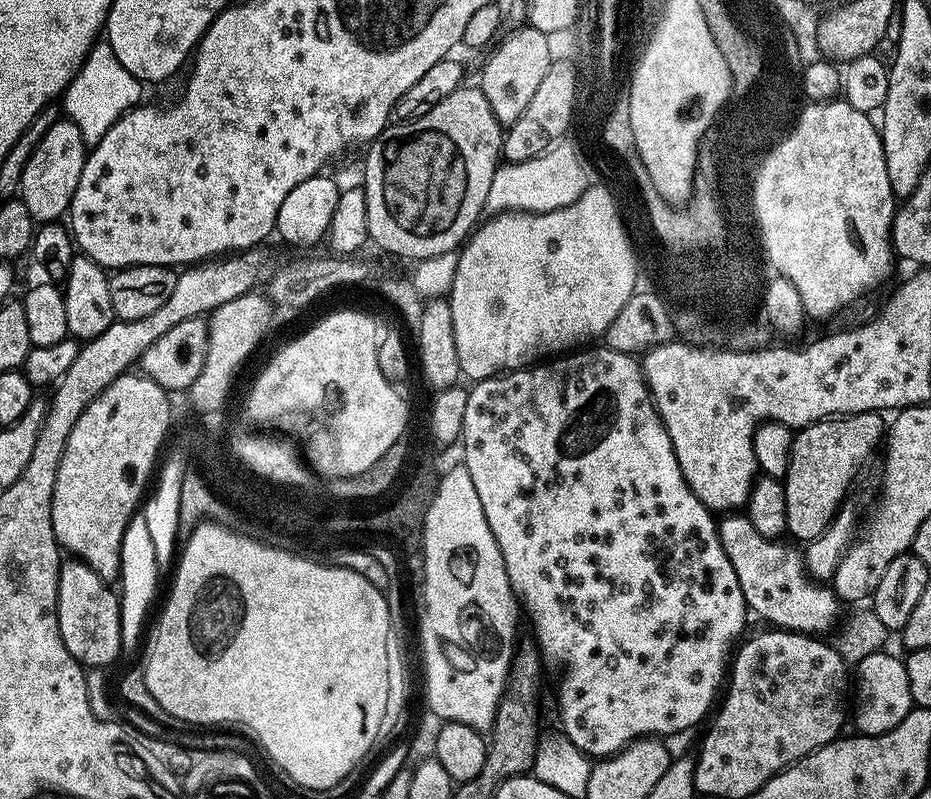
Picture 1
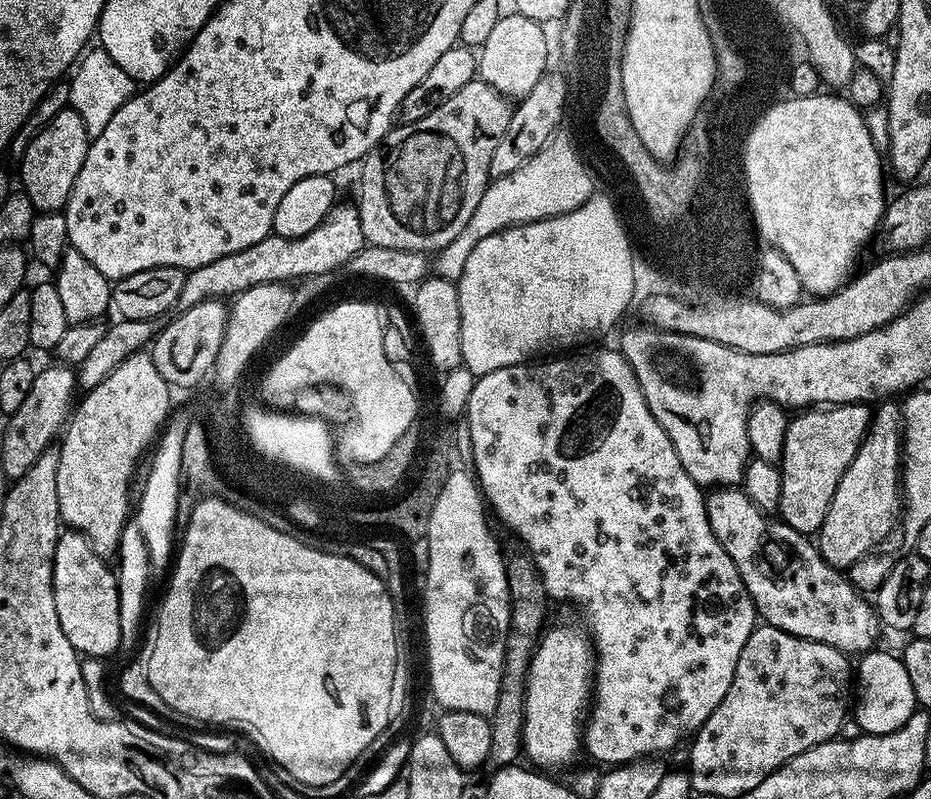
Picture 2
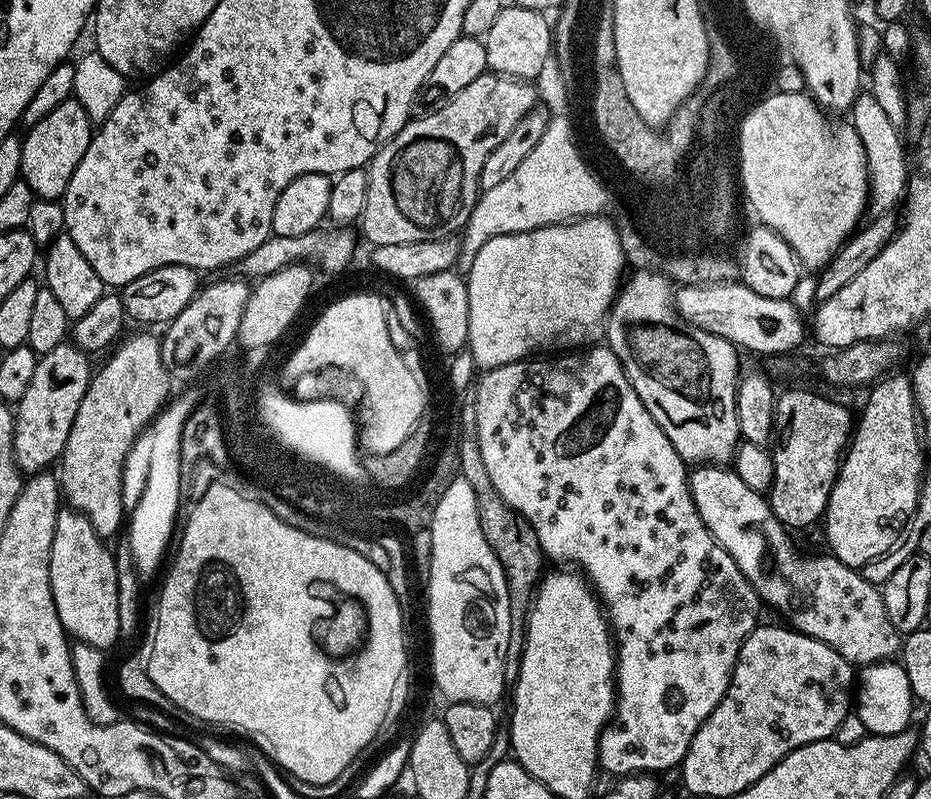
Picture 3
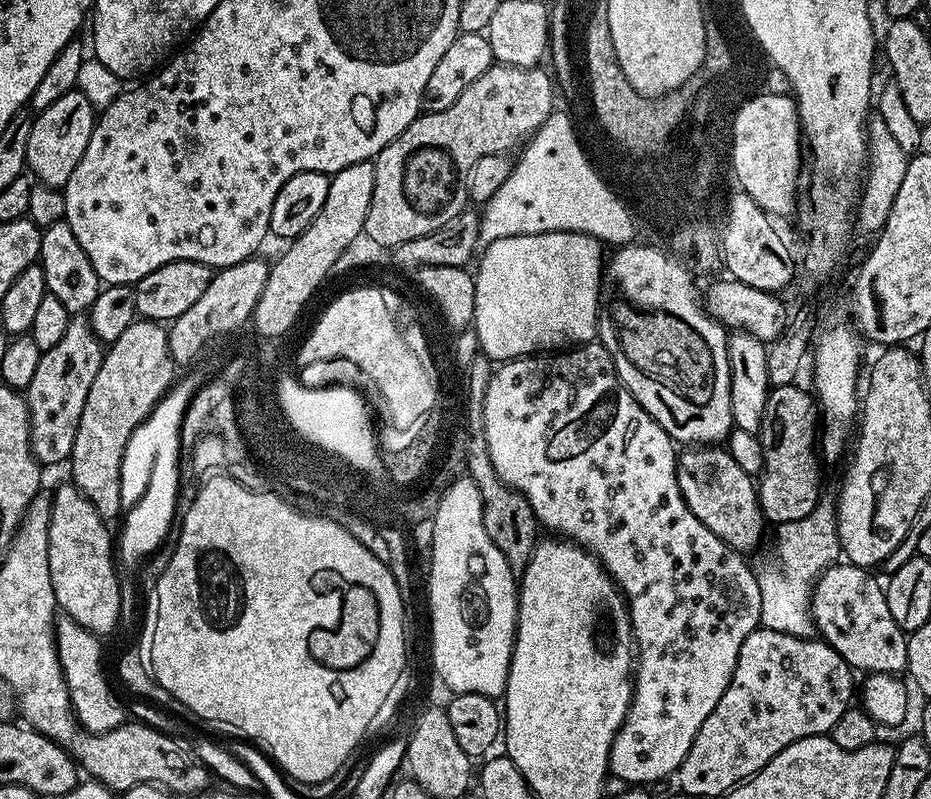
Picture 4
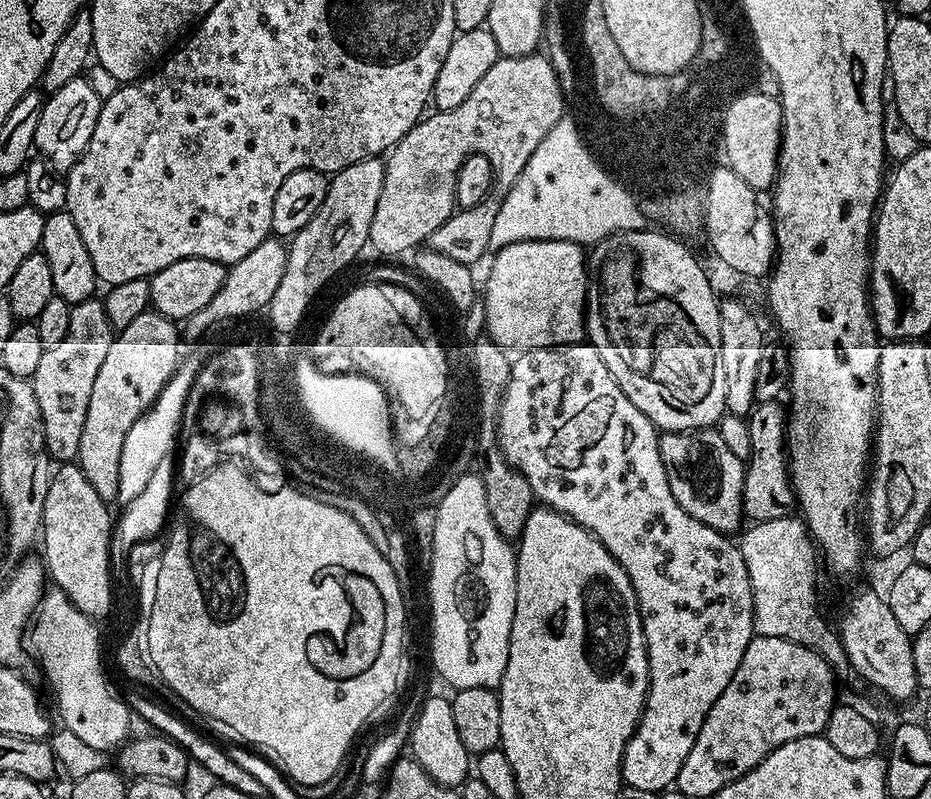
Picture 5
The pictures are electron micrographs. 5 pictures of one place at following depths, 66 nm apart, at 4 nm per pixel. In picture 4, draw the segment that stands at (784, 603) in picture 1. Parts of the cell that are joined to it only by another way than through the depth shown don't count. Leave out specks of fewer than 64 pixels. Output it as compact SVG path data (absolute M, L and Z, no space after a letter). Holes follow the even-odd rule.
M688 446L679 453L676 462L676 477L678 478L678 490L682 490L682 498L687 502L688 508L698 518L698 522L702 522L702 526L709 528L718 538L722 538L722 542L727 544L733 552L748 554L751 548L759 549L760 539L764 536L764 528L766 529L766 521L760 510L760 502L758 497L758 488L754 483L753 477L746 474L746 470L742 470L742 466L738 466L738 462L734 462L732 455L728 453L727 447L724 446ZM837 562L830 565L816 580L811 613L815 617L819 639L829 644L852 669L857 668L865 674L881 672L895 676L908 667L908 637L890 614L884 593L885 585L881 581L879 584L872 575L869 569L859 568L857 564Z

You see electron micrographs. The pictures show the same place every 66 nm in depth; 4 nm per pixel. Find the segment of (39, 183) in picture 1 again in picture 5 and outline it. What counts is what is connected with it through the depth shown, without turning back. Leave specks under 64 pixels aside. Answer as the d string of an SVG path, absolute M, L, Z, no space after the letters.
M83 75L66 82L62 90L51 93L45 99L44 109L38 118L38 130L34 130L34 148L37 153L46 161L48 167L56 174L66 174L78 162L78 158L86 150L90 142L90 134L94 134L94 126L98 122L101 99L98 94L94 94L94 86Z

